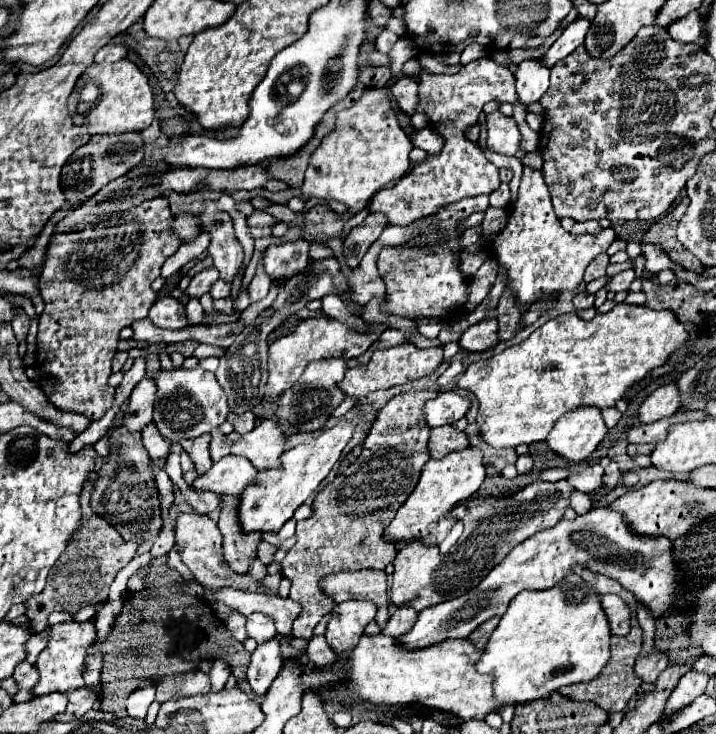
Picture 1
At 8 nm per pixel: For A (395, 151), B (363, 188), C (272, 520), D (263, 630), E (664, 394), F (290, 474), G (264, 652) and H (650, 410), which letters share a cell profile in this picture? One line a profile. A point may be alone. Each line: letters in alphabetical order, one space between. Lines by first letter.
A B
C F
D
E H
G

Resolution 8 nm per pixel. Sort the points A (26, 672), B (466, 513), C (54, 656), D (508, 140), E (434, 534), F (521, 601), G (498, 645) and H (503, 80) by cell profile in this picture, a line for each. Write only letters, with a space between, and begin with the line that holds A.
A
B
C
D
E
F G
H

